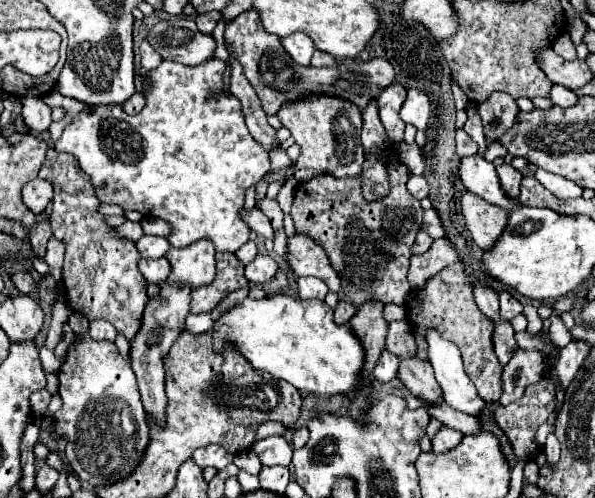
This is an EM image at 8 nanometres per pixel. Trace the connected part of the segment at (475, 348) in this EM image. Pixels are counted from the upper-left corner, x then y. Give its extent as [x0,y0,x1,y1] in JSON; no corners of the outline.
[405,264,503,404]

